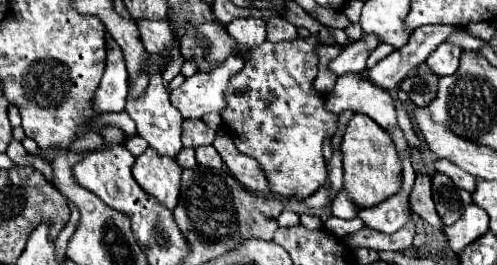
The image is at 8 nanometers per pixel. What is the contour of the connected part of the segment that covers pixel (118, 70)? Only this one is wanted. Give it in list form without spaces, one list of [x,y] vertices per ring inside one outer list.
[[[106,41],[106,71],[94,95],[98,111],[124,111],[128,95],[128,73],[122,51],[116,41]]]

